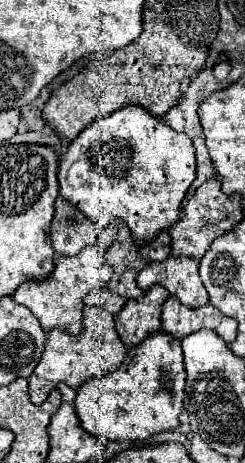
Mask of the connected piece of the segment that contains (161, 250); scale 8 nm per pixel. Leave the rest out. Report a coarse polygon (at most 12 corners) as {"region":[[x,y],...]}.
{"region":[[125,223],[105,253],[113,267],[109,291],[125,299],[145,293],[137,273],[167,259],[171,235],[137,247]]}

